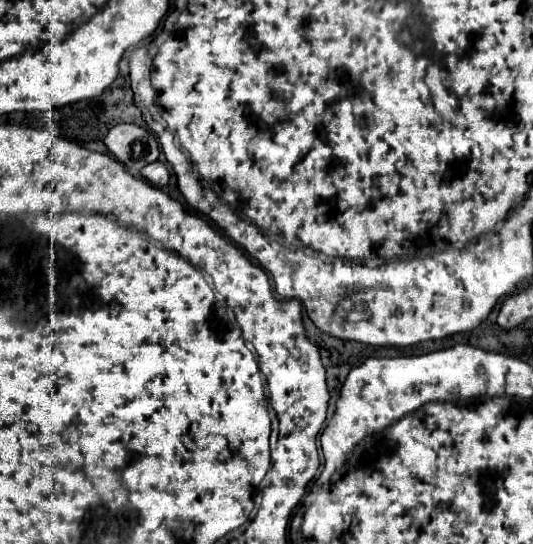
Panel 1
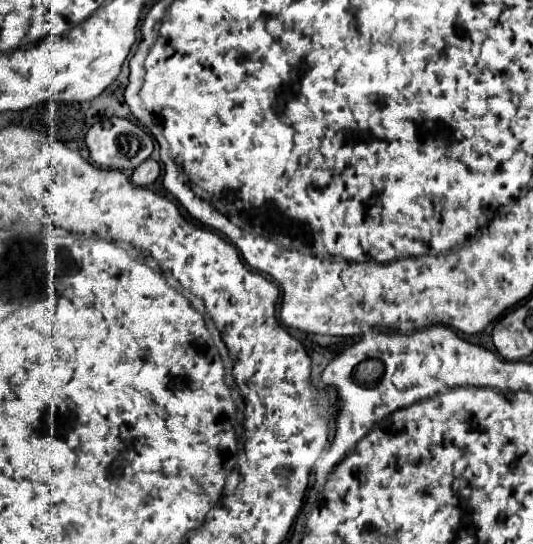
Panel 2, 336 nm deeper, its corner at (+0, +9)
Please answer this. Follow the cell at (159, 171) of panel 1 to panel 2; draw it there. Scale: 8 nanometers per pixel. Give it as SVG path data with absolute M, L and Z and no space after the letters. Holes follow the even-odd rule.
M149 158L149 160L145 160L141 166L137 166L137 168L133 170L131 180L133 180L133 184L137 184L137 186L147 186L147 184L153 184L153 182L157 180L157 176L160 176L160 173L160 164Z

